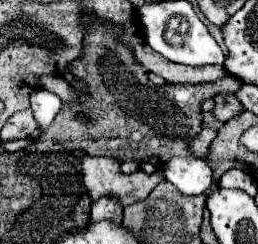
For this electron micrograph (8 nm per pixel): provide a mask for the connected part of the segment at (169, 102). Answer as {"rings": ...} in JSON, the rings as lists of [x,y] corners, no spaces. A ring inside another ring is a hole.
{"rings":[[[96,25],[84,37],[84,55],[78,61],[74,61],[70,69],[76,77],[86,81],[84,89],[76,89],[80,93],[82,105],[62,105],[54,123],[34,143],[30,143],[26,147],[28,151],[44,151],[44,153],[48,153],[48,151],[84,151],[94,157],[114,157],[120,163],[124,163],[128,159],[138,161],[138,163],[148,161],[154,167],[164,169],[172,157],[194,155],[190,151],[190,141],[202,129],[202,115],[200,115],[202,101],[206,97],[228,95],[228,93],[232,93],[232,89],[236,91],[242,85],[240,79],[236,79],[236,77],[224,77],[224,79],[218,79],[212,83],[200,83],[200,85],[170,85],[170,83],[166,83],[162,87],[154,85],[150,81],[142,81],[142,79],[146,79],[146,71],[134,61],[132,51],[126,49],[124,45],[116,43],[114,31],[110,31],[108,27],[102,27],[102,25]],[[78,113],[88,115],[92,119],[92,125],[84,125],[84,123],[76,121]]]}

